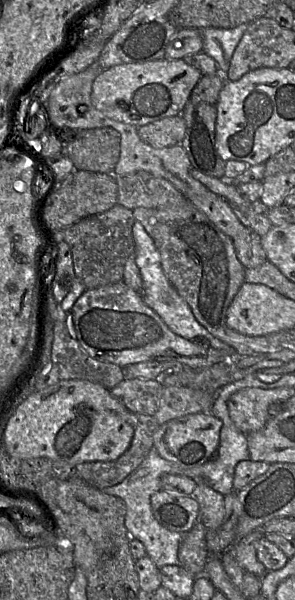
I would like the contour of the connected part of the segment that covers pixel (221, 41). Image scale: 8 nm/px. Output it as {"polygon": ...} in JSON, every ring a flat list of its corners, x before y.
{"polygon":[[244,23,231,29,198,29,203,39,202,51,216,61,219,72,223,75,228,71,234,50,248,25,249,23]]}

